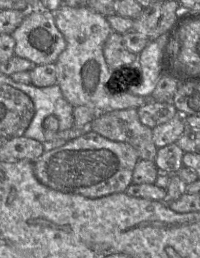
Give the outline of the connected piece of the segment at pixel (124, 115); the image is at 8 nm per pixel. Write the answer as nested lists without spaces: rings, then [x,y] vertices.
[[[135,108],[98,113],[89,130],[109,140],[129,143],[140,159],[154,161],[156,158],[158,147],[153,141],[152,129],[141,123]]]

